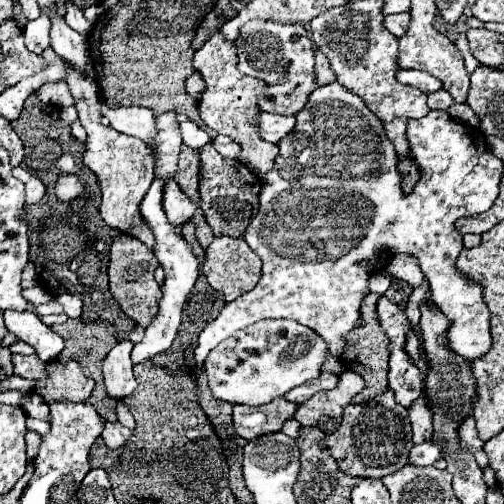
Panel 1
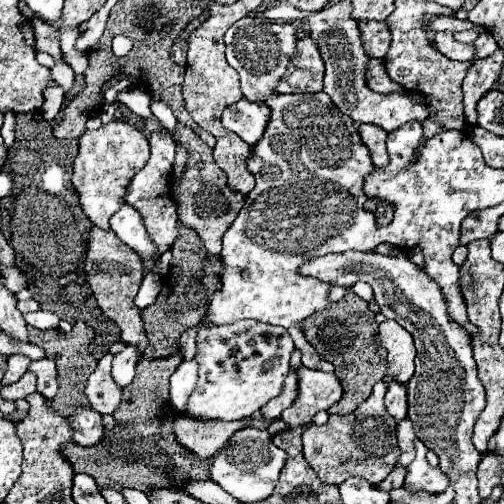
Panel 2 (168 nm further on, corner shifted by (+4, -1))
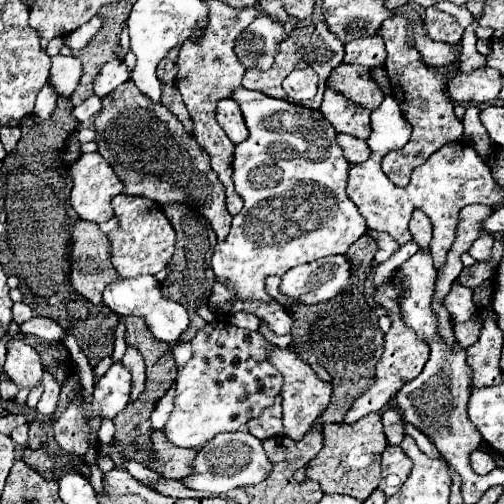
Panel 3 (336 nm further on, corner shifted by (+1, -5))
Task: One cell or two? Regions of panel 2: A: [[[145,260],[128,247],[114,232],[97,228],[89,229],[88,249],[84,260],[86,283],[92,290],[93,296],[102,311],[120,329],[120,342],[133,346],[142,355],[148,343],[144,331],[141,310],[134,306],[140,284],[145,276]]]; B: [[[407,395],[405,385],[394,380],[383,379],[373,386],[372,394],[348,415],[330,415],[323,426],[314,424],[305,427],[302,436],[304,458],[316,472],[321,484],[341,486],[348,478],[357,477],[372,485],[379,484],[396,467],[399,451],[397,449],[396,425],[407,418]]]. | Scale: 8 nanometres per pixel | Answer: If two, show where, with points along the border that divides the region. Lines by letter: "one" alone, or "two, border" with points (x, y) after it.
A: one
B: two, border (389, 380), (383, 401), (387, 413), (396, 423)

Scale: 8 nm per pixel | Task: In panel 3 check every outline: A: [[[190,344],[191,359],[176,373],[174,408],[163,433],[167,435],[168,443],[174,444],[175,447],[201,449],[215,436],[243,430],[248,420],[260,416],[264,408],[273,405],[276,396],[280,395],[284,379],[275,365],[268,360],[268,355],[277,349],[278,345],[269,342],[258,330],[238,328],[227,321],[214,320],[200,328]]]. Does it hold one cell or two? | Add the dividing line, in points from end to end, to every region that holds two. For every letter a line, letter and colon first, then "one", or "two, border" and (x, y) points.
A: one

